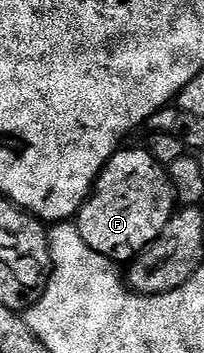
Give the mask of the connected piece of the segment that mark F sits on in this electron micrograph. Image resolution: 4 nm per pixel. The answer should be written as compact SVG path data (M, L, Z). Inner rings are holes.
M119 150L103 166L102 173L95 178L95 186L91 188L91 196L83 202L83 208L80 209L77 216L79 235L87 242L89 249L101 253L105 258L119 265L123 265L123 262L126 264L128 261L134 260L136 255L143 254L165 229L165 225L169 225L169 221L177 210L175 190L170 177L167 176L167 167L156 161L150 150L127 150Z

